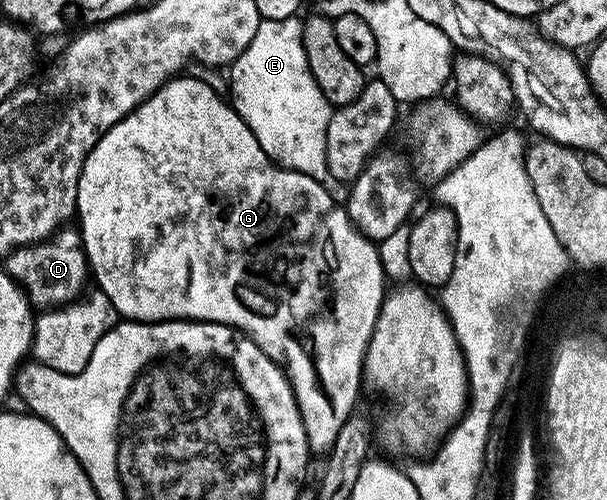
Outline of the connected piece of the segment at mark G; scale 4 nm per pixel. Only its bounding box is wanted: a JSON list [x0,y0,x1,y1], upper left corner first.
[76,75,388,455]

